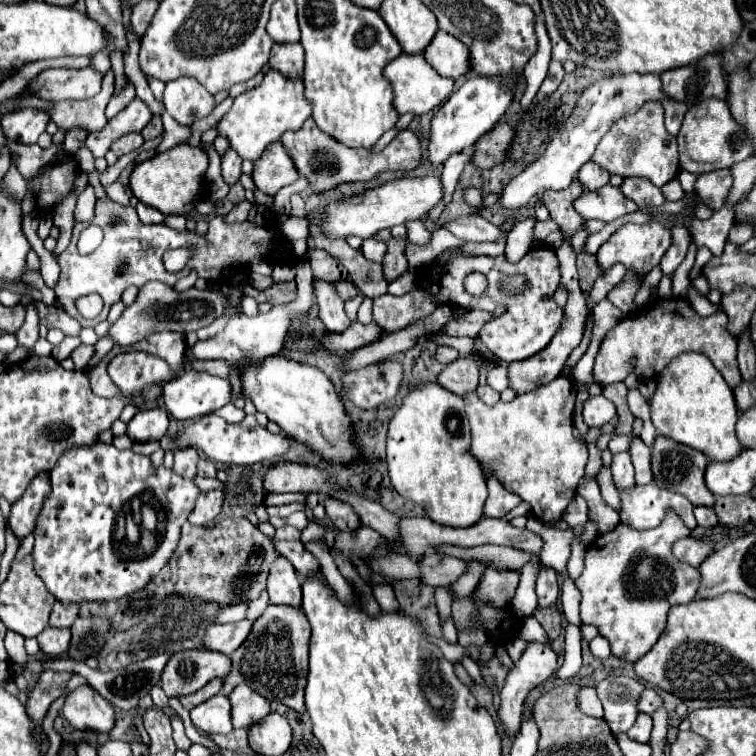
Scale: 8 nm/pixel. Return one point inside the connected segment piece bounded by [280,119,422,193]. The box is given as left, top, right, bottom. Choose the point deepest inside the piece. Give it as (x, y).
(326, 163)

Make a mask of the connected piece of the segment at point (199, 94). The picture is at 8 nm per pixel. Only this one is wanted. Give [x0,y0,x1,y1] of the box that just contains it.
[162,77,214,125]

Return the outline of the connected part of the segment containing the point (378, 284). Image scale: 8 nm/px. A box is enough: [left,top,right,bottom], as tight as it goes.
[310,227,388,299]

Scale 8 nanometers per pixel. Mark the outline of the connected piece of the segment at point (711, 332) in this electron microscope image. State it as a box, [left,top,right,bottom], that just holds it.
[594,299,740,389]

